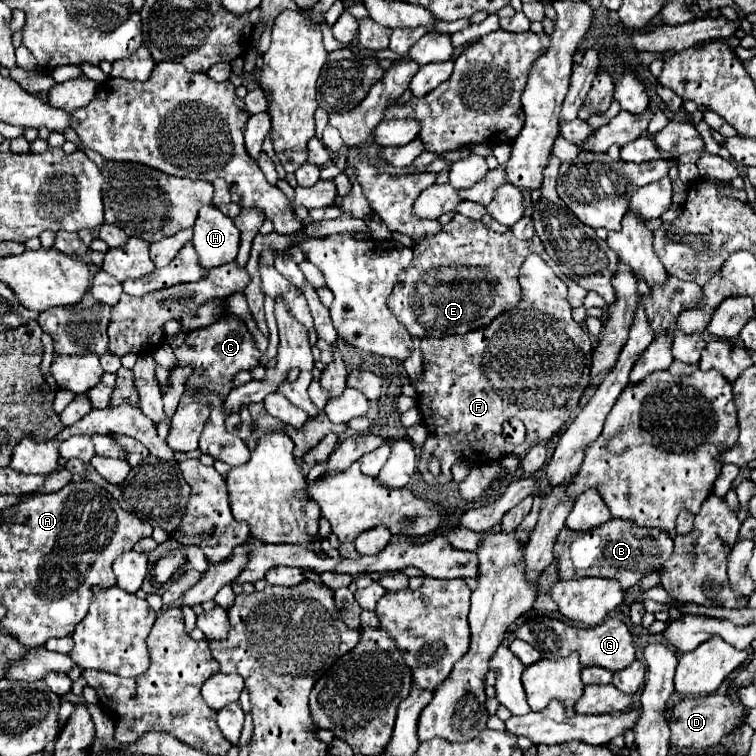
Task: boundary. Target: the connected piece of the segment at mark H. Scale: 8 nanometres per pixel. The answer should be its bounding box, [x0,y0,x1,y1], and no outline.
[194,206,240,268]

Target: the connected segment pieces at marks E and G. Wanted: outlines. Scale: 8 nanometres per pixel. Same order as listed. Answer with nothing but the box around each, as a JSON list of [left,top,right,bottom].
[[388,214,546,338],[514,616,634,672]]

